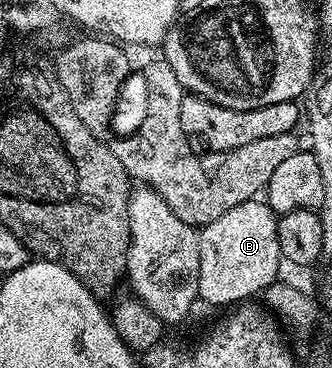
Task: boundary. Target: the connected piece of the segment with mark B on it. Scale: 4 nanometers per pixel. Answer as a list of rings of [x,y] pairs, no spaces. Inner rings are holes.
[[[254,199],[251,201],[244,201],[239,207],[231,207],[231,211],[227,211],[223,215],[219,215],[219,219],[215,219],[211,223],[207,223],[200,230],[199,236],[201,238],[201,246],[199,247],[199,291],[197,292],[198,298],[202,302],[206,301],[209,305],[229,305],[225,307],[233,307],[238,303],[248,302],[256,295],[264,294],[265,290],[270,285],[274,284],[278,280],[277,272],[280,271],[281,265],[283,266],[283,258],[281,255],[281,244],[279,243],[279,231],[277,230],[278,214],[274,213],[269,208],[268,204],[264,200]]]

